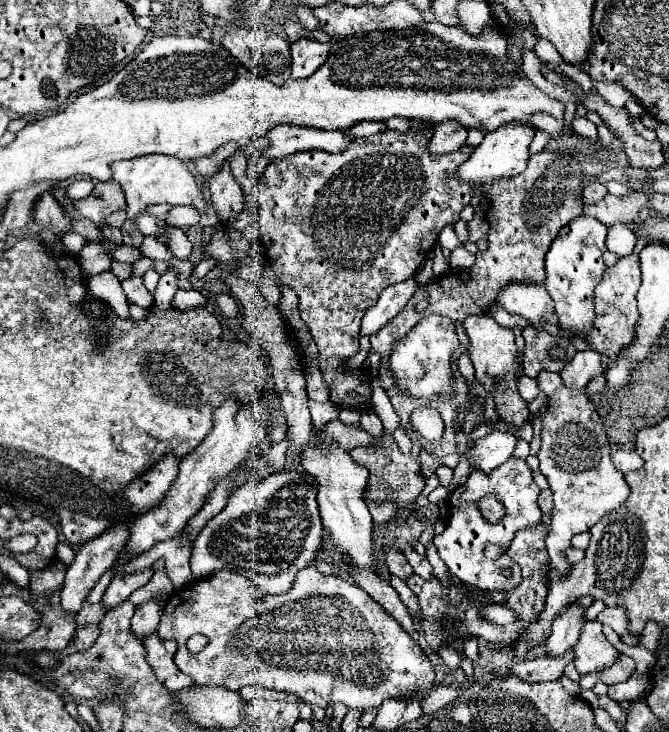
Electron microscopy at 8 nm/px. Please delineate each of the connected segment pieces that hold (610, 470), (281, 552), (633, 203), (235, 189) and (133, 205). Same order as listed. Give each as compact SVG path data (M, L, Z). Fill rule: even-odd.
M564 386L550 400L552 404L542 422L542 448L538 452L540 472L548 478L554 492L552 528L546 538L546 550L552 568L566 576L572 566L562 558L562 550L570 548L570 538L588 532L604 514L618 510L628 500L630 488L624 482L624 474L610 460L608 436L586 394Z
M284 470L236 488L226 508L194 540L190 556L194 580L208 578L226 568L254 580L264 594L288 592L296 572L314 564L316 552L320 550L322 528L316 492L316 478L300 470Z
M630 192L628 196L612 196L606 194L596 204L586 204L584 214L594 216L596 220L604 222L608 228L616 222L634 224L638 222L640 208L648 208L648 196L644 192Z
M224 160L216 174L206 178L206 186L212 194L212 204L216 212L220 214L220 220L226 224L228 220L234 220L242 208L244 208L244 194L240 184L234 180L230 162Z
M140 156L140 158L132 158L132 160L120 160L120 162L112 164L112 178L114 178L114 182L118 182L122 186L126 202L128 202L128 208L126 208L128 220L122 226L124 244L132 244L136 248L142 244L144 236L134 226L134 218L148 204L166 202L172 206L192 206L200 214L206 214L210 210L210 206L204 198L202 186L196 182L190 168L182 160L176 160L174 156Z

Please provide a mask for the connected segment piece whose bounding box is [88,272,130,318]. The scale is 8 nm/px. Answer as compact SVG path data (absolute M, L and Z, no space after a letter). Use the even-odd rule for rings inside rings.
M102 272L102 274L96 274L96 276L88 278L88 290L94 298L106 300L108 306L112 306L112 310L120 318L130 318L124 290L120 286L120 280L112 272Z

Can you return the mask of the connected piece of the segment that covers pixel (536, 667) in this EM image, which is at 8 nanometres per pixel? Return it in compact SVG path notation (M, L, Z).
M568 650L562 656L562 660L552 660L550 656L542 656L536 660L522 660L508 672L508 676L516 676L524 682L552 682L562 676L564 666L570 660L572 660L572 650Z

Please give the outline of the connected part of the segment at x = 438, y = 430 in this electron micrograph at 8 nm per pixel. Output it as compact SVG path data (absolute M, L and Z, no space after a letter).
M420 406L418 410L412 412L410 416L412 420L412 428L414 432L426 440L426 442L432 442L432 444L438 444L442 440L442 434L444 434L444 420L442 416L430 408L430 406Z

